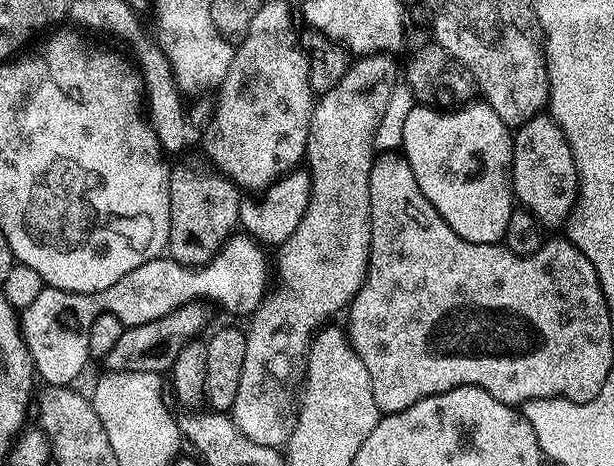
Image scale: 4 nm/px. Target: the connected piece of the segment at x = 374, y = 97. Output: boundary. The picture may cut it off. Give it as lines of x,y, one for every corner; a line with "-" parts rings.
387,53
378,55
364,55
356,58
351,67
333,85
333,89
322,92
318,96
315,112
311,118
311,128
307,138
307,154
305,156
305,171
309,176
309,194
307,197
307,208
297,225
297,229
278,248
279,251
279,284
272,286
266,292
265,298
260,303
258,309
250,316
251,327
246,328
247,344
245,345
245,365
241,369
241,386
237,389
237,401
231,406
230,416
235,421
235,428
243,433
249,441
256,442
257,445
269,445
270,447
282,448
288,442
295,428
295,417
297,414
297,396
301,391
301,384
305,379
305,360
307,358
307,348
311,346
311,340
316,331
320,330
339,310
344,308
354,299
356,293
363,287
367,279
367,266
371,260
371,202
369,201
369,177
371,176
371,166
377,158
377,148
375,145
375,134
377,125
385,113
385,105
389,105
389,97
393,89
400,82
401,67
394,63
392,56

